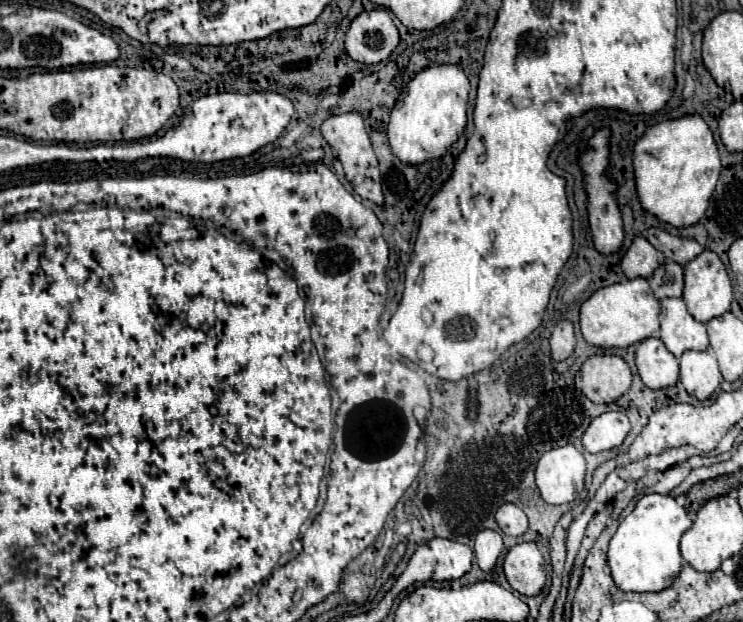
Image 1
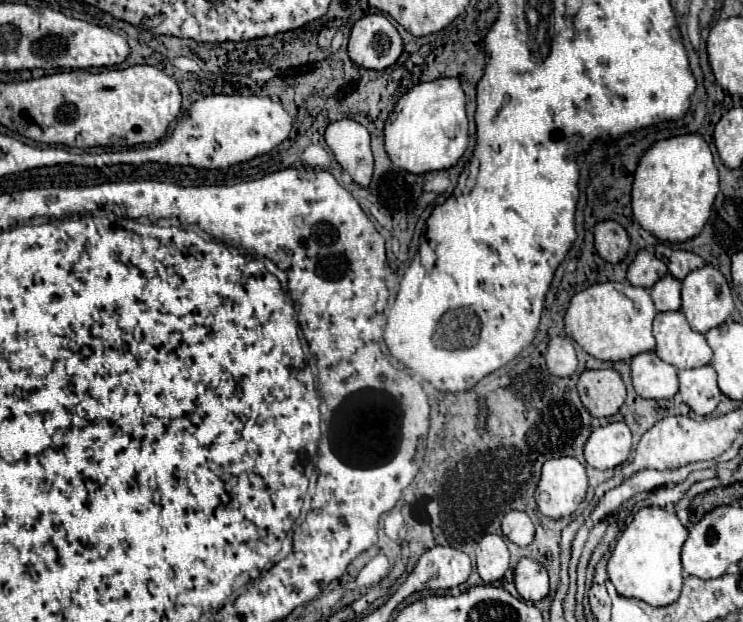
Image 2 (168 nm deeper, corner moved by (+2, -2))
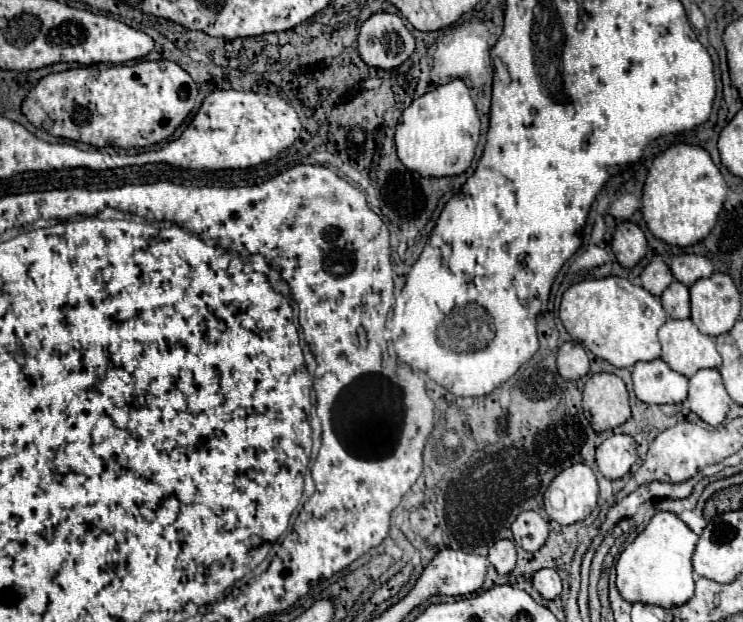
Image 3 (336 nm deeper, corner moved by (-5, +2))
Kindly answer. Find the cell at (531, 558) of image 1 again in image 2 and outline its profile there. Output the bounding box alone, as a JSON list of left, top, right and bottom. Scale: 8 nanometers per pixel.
[513,558,549,602]

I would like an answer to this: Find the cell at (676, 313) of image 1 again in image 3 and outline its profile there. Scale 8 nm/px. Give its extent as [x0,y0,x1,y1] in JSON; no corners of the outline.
[660,320,720,378]

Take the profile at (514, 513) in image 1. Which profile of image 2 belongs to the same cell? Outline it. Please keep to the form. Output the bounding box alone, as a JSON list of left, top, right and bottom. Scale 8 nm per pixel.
[501,510,535,546]

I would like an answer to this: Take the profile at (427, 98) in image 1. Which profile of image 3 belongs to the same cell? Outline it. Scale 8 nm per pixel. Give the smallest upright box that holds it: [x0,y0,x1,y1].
[396,80,480,176]

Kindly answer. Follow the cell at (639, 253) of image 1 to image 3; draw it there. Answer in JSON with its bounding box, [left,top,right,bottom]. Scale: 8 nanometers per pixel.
[640,256,672,298]

